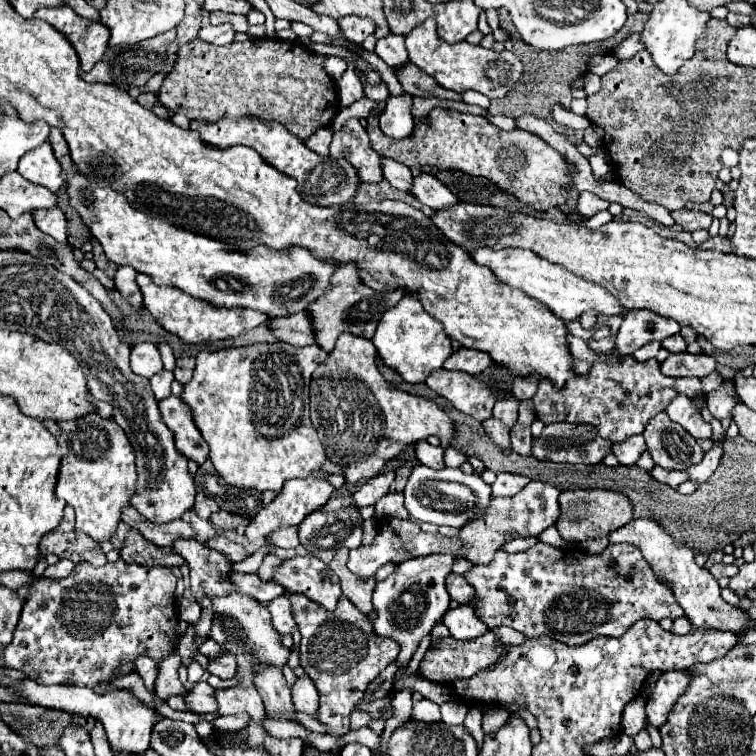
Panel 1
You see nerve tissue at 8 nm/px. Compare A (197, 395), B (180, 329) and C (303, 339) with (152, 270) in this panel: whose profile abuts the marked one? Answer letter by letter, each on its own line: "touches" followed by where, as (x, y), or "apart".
A: apart
B: touches (203, 299)
C: touches (287, 315)

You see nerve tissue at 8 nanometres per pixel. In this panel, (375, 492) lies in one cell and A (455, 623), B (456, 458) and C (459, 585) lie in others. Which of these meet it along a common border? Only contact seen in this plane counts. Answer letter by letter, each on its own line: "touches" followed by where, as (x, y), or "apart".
A: apart
B: apart
C: apart

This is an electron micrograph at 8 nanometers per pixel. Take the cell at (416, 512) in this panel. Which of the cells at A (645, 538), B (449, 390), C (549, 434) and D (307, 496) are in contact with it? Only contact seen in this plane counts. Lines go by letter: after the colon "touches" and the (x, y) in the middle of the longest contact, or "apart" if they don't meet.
A: apart
B: apart
C: apart
D: apart

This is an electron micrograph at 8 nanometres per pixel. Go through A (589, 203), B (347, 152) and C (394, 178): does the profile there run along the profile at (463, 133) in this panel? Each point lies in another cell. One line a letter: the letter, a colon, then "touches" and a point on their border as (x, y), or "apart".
A: touches (578, 209)
B: touches (371, 144)
C: touches (396, 161)

